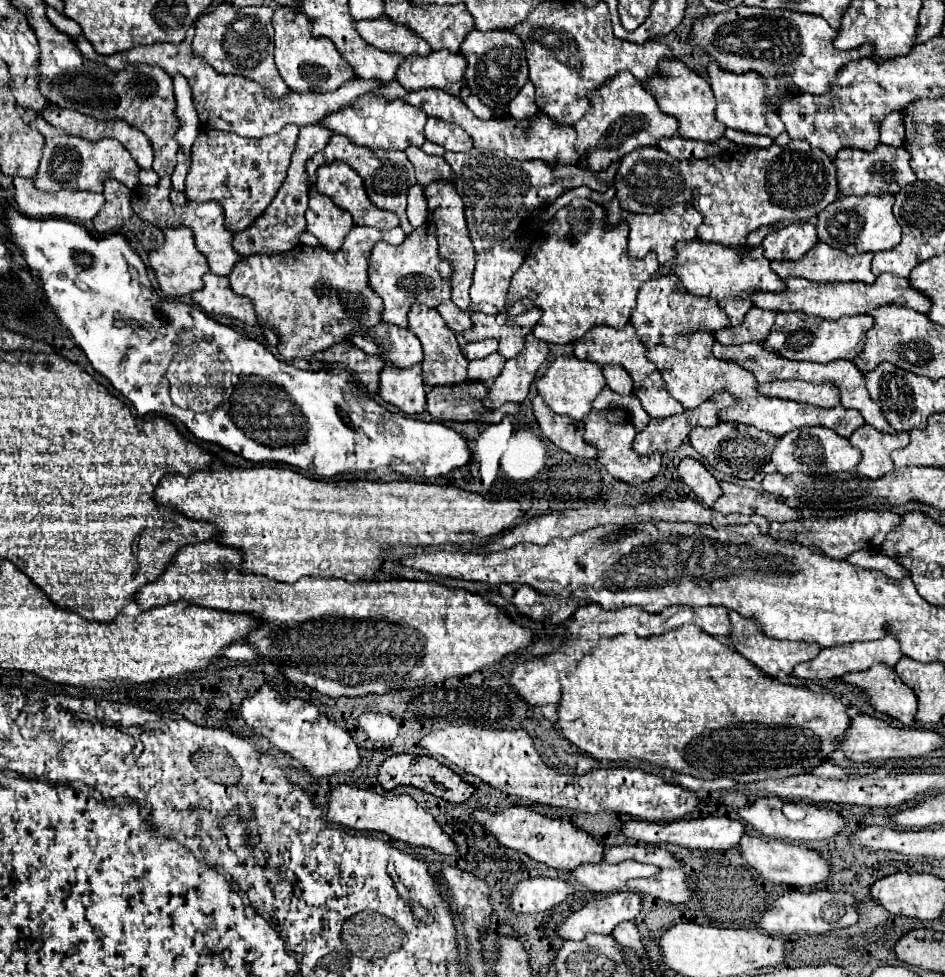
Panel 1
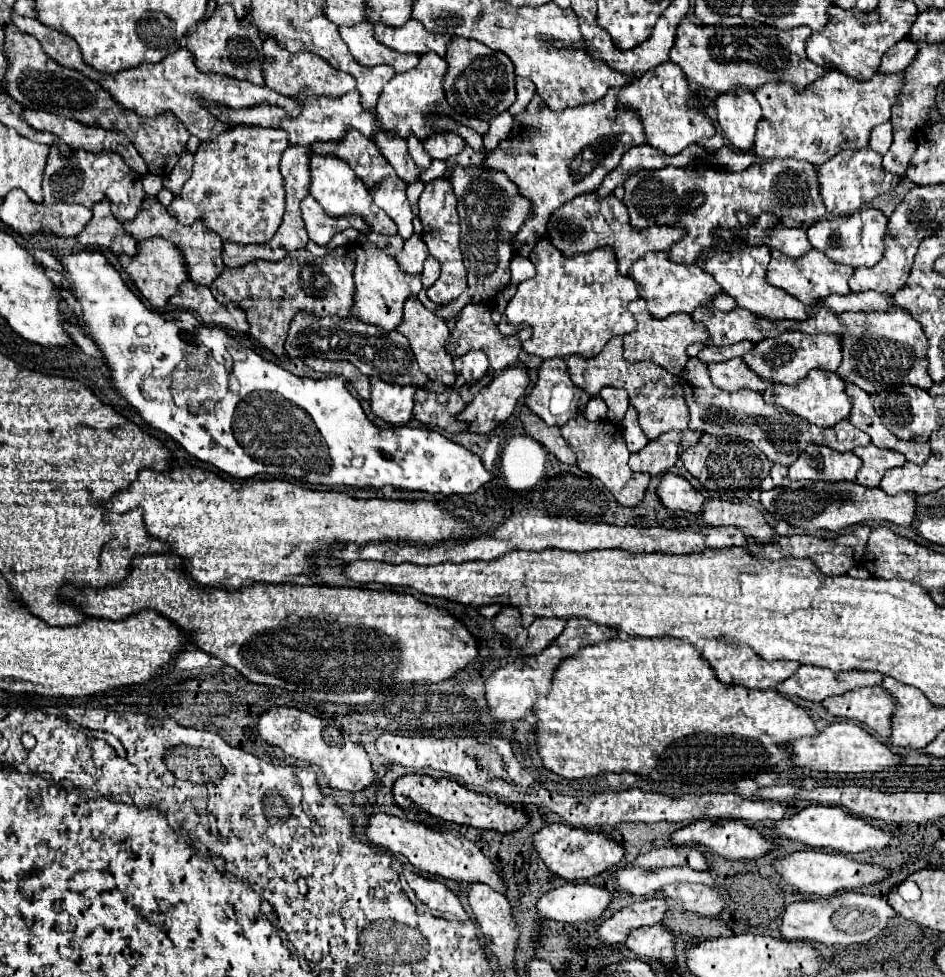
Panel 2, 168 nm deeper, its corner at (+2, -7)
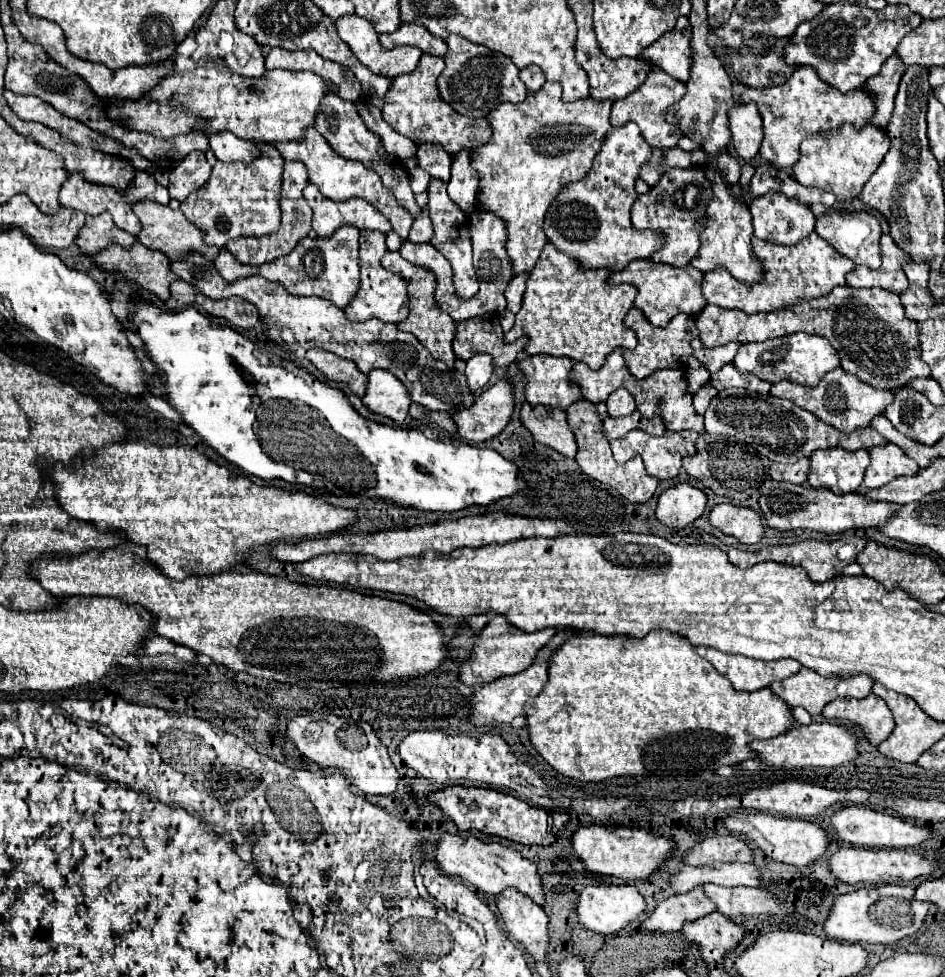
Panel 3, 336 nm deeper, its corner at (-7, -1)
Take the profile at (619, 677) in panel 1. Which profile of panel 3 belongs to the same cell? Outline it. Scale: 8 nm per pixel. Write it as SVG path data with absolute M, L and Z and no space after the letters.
M663 629L651 631L641 639L571 637L553 653L549 681L537 697L527 701L525 715L531 743L539 755L561 775L579 781L603 781L617 775L713 773L719 767L753 759L755 753L747 749L753 739L769 739L795 727L791 707L775 697L769 687L751 693L735 691L721 673L697 655L687 637Z

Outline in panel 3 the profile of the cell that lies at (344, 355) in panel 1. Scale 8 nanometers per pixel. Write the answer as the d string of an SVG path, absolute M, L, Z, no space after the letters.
M309 349L305 355L327 379L333 381L343 381L349 383L351 391L357 393L359 397L365 395L367 391L367 375L359 373L359 369L355 369L353 361L335 357L335 353L323 351L323 349Z

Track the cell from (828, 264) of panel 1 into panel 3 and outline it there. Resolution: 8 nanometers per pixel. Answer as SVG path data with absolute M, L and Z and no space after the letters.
M811 233L807 239L803 239L799 245L775 245L763 239L753 237L753 251L763 263L765 279L757 285L745 285L741 281L735 281L727 269L719 267L715 271L705 273L703 279L703 295L707 303L725 307L725 309L741 309L745 313L757 313L757 311L775 311L787 305L793 305L795 301L809 301L815 297L825 297L835 285L845 285L845 277L851 269L855 269L855 263L847 257L841 257L841 253L835 253L827 241L819 239L817 233Z

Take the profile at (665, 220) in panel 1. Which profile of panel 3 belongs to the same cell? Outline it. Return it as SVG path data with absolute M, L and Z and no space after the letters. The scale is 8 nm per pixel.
M635 123L613 127L589 175L581 181L567 183L547 209L543 225L547 239L555 243L561 253L581 261L583 269L611 267L611 271L621 271L633 259L643 259L659 251L665 235L639 231L631 223L631 205L637 199L635 179L639 177L639 167L649 157L651 147L643 141Z

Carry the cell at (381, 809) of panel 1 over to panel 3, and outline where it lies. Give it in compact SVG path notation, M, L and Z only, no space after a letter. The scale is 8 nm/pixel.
M441 833L437 845L435 845L435 859L437 865L443 873L461 877L463 881L475 885L483 893L499 895L505 887L515 887L517 891L529 895L537 905L543 905L543 889L539 883L537 867L521 857L515 849L503 847L501 843L493 841L483 841L473 835L451 835L451 833Z

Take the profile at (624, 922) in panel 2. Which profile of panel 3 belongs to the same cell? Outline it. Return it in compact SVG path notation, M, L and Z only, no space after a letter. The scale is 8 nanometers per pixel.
M695 887L689 893L679 893L657 903L655 911L641 921L641 927L647 931L673 933L679 931L685 921L705 917L715 911L715 905L703 895L703 889Z

